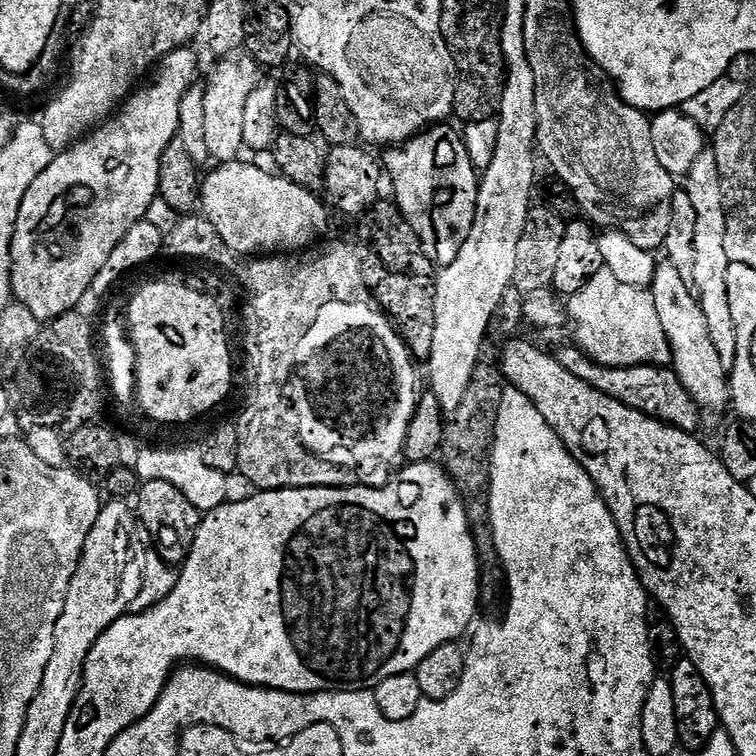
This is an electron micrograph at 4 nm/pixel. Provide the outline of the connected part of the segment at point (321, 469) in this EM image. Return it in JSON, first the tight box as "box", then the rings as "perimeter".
{"box":[235,243,418,492],"perimeter":[[[351,243],[319,244],[295,254],[268,254],[263,258],[253,259],[256,261],[247,265],[247,276],[242,281],[243,287],[248,287],[248,317],[244,324],[248,327],[248,352],[252,355],[253,366],[256,367],[256,397],[253,398],[252,405],[241,414],[240,420],[235,421],[238,430],[238,471],[250,478],[257,490],[277,492],[283,488],[349,486],[385,488],[393,483],[394,473],[401,467],[404,443],[408,440],[408,432],[412,429],[412,421],[418,411],[417,361],[409,352],[403,335],[394,327],[393,321],[381,312],[371,290],[366,286],[362,278],[360,256],[355,247]]]}

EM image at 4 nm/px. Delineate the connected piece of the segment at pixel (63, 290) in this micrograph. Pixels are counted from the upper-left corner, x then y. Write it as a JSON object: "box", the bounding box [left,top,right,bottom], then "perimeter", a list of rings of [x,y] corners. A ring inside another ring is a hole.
{"box":[12,46,198,322],"perimeter":[[[185,46],[176,48],[170,54],[163,56],[160,63],[155,65],[154,75],[151,79],[139,90],[133,91],[132,95],[120,105],[115,115],[105,120],[87,136],[77,140],[71,148],[66,148],[63,152],[53,155],[50,166],[46,166],[46,170],[42,170],[42,174],[38,174],[38,178],[34,178],[34,186],[30,186],[30,190],[26,190],[26,198],[22,198],[22,210],[18,210],[18,226],[14,230],[14,242],[12,243],[12,294],[15,303],[27,306],[34,314],[34,318],[38,318],[41,322],[51,322],[62,314],[79,309],[86,290],[90,290],[94,278],[98,278],[98,270],[102,270],[102,266],[106,266],[107,260],[110,259],[110,254],[114,254],[114,246],[118,246],[118,242],[122,242],[122,238],[126,238],[130,226],[139,224],[144,219],[146,210],[150,210],[157,203],[160,159],[166,146],[170,146],[170,142],[177,139],[179,107],[182,106],[183,95],[198,80],[196,56],[191,52],[192,50],[191,47]]]}

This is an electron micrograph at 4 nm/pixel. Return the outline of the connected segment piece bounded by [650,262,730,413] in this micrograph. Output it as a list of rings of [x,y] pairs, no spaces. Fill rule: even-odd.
[[[671,262],[657,263],[650,291],[654,304],[658,306],[658,316],[662,318],[662,328],[666,330],[668,345],[672,347],[671,367],[675,369],[682,386],[689,391],[694,402],[705,413],[727,409],[730,404],[728,398],[730,372],[722,362],[722,358],[718,358],[718,346],[714,346],[714,338],[710,338],[706,314],[702,314],[702,306],[680,265]]]

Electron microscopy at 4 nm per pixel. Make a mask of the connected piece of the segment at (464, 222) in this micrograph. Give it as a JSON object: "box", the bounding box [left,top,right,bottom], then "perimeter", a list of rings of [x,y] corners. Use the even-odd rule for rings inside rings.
{"box":[382,122,480,268],"perimeter":[[[437,122],[417,136],[405,139],[403,144],[389,147],[382,156],[387,179],[388,176],[392,179],[396,191],[396,207],[410,222],[414,234],[418,234],[432,263],[440,268],[448,268],[458,258],[462,246],[466,246],[466,238],[470,238],[474,226],[480,189],[476,167],[470,162],[470,154],[466,154],[464,137],[450,125]]]}

